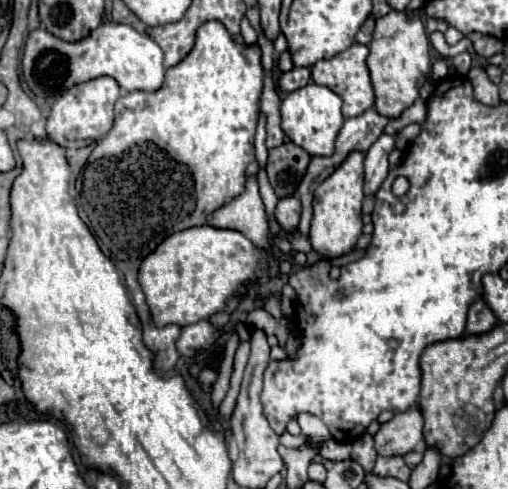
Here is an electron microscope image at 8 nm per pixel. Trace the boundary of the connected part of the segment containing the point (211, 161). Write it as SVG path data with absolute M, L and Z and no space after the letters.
M207 21L195 33L195 47L175 67L167 69L165 83L157 91L133 91L117 99L115 125L97 141L85 169L83 195L79 205L89 217L95 237L109 249L111 261L125 275L127 287L133 295L137 315L143 325L143 343L155 353L155 369L171 371L179 359L175 339L177 325L155 327L145 303L145 295L137 283L137 269L145 255L149 255L171 233L205 225L215 209L227 197L237 197L245 191L245 169L255 161L255 127L259 119L259 101L263 91L265 71L261 65L259 45L233 41L231 33L221 21Z

